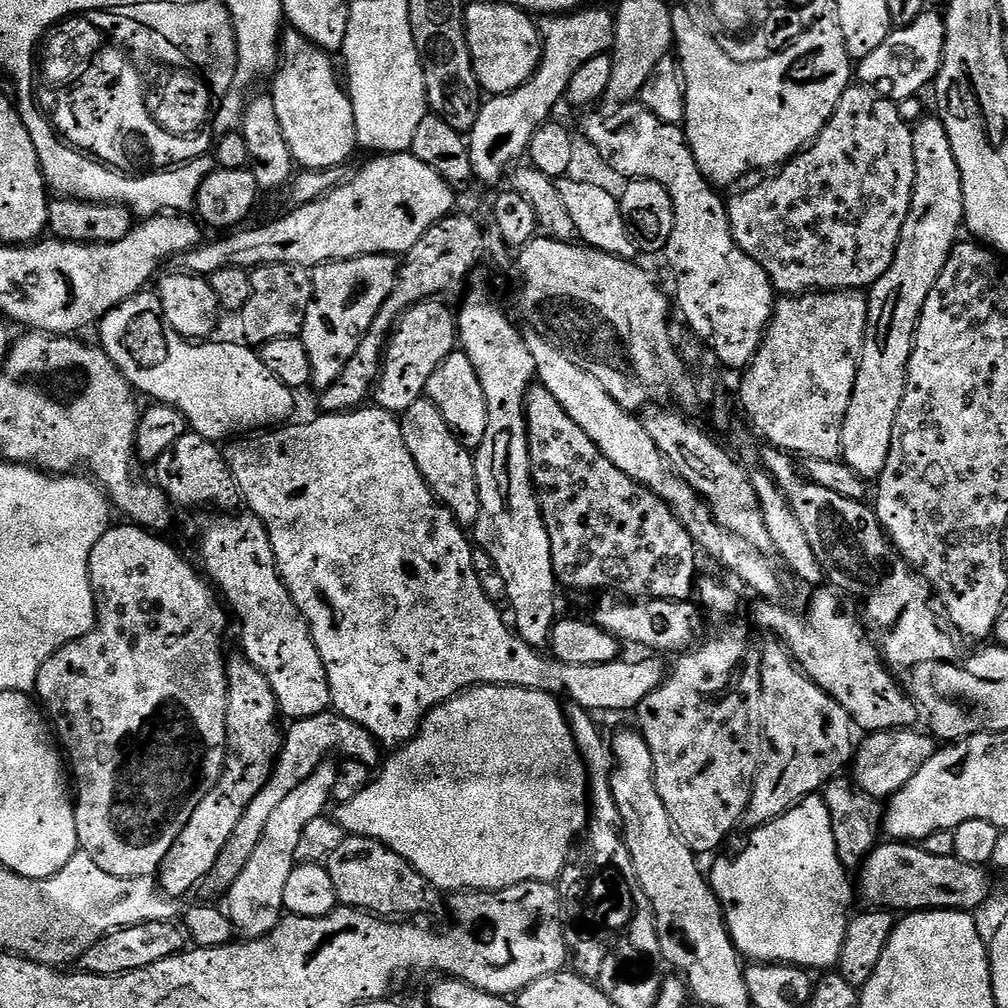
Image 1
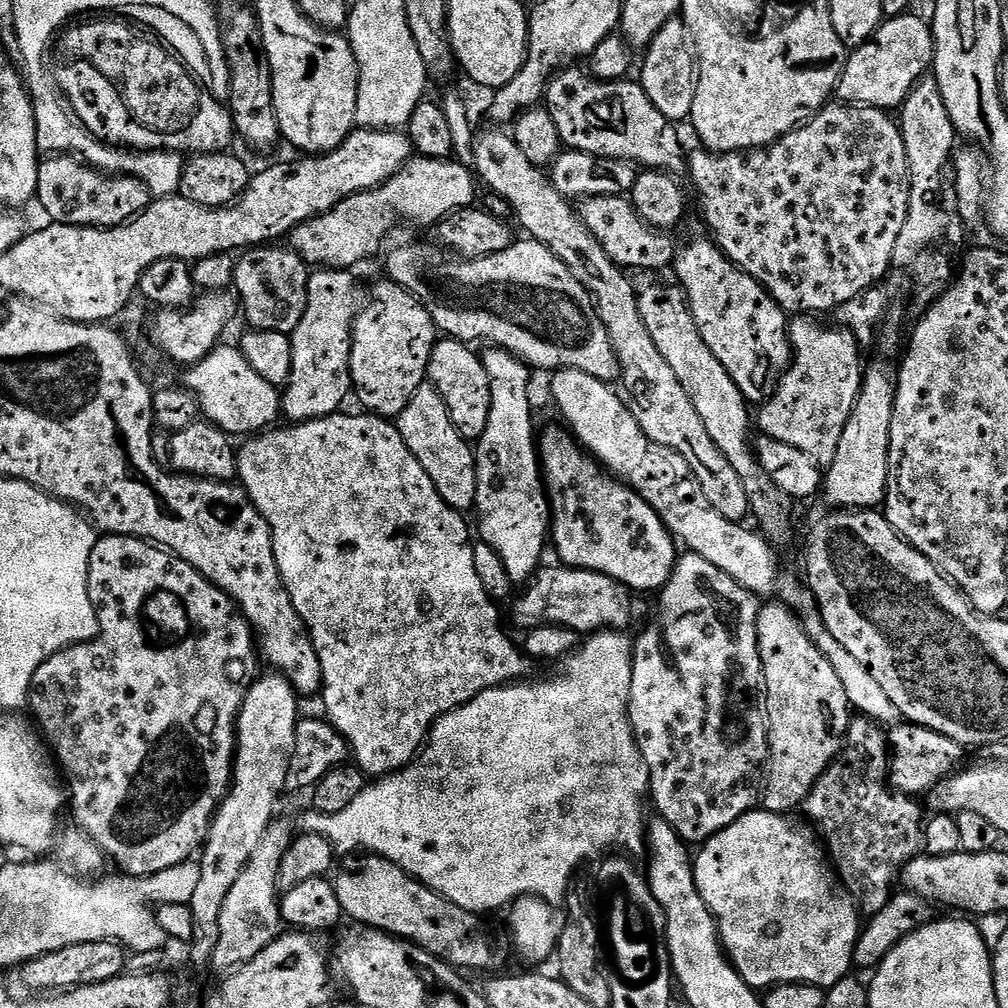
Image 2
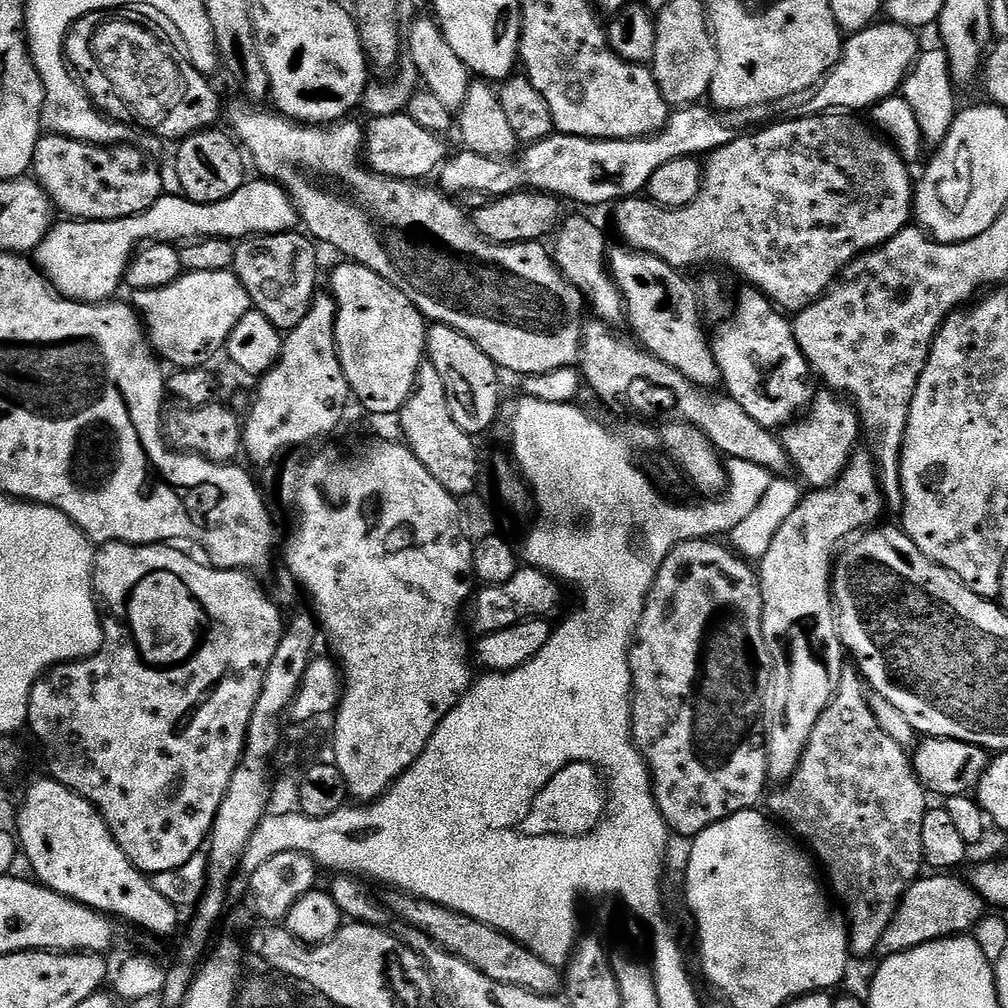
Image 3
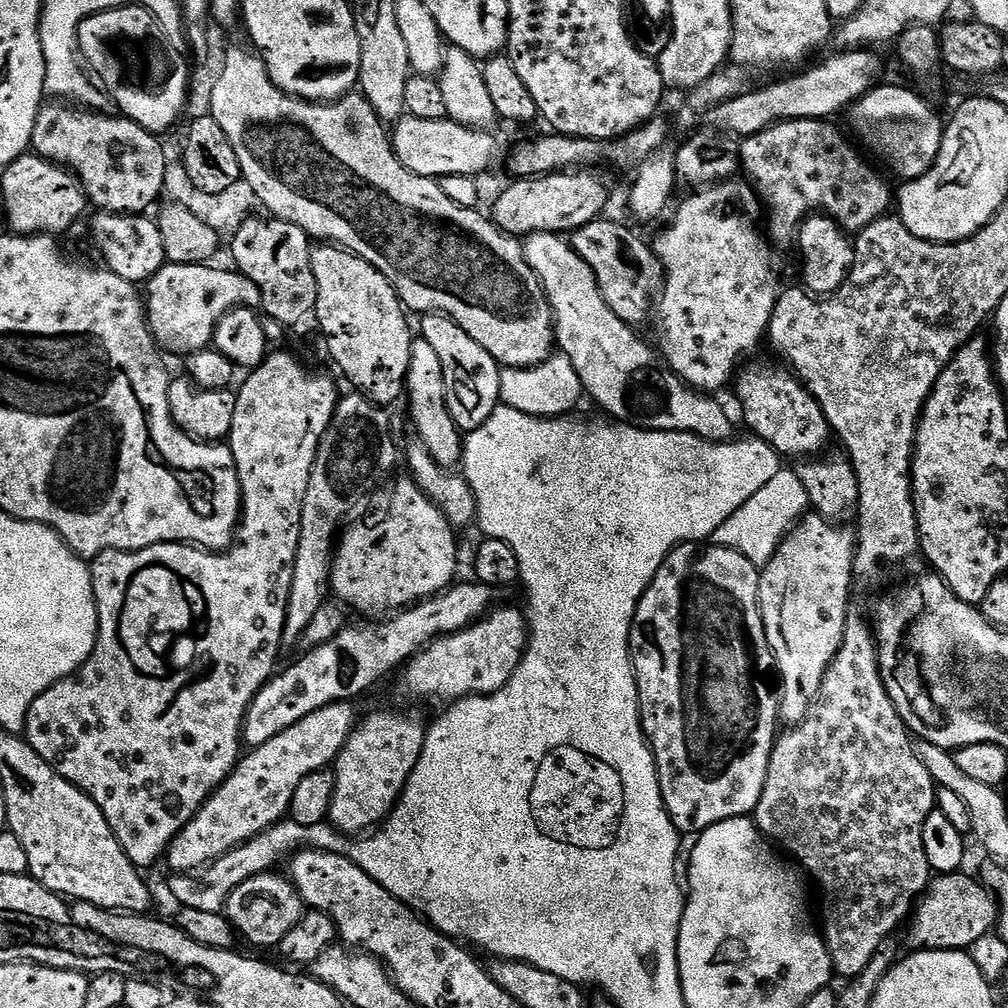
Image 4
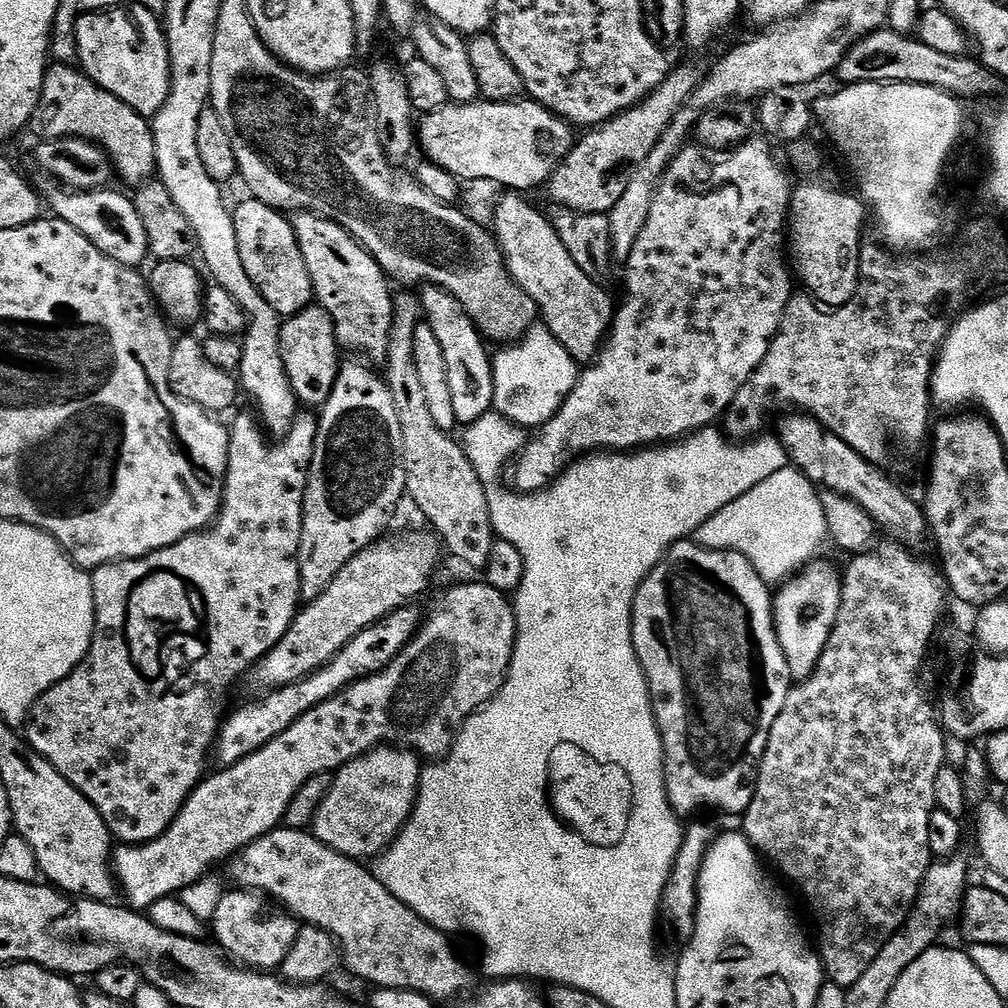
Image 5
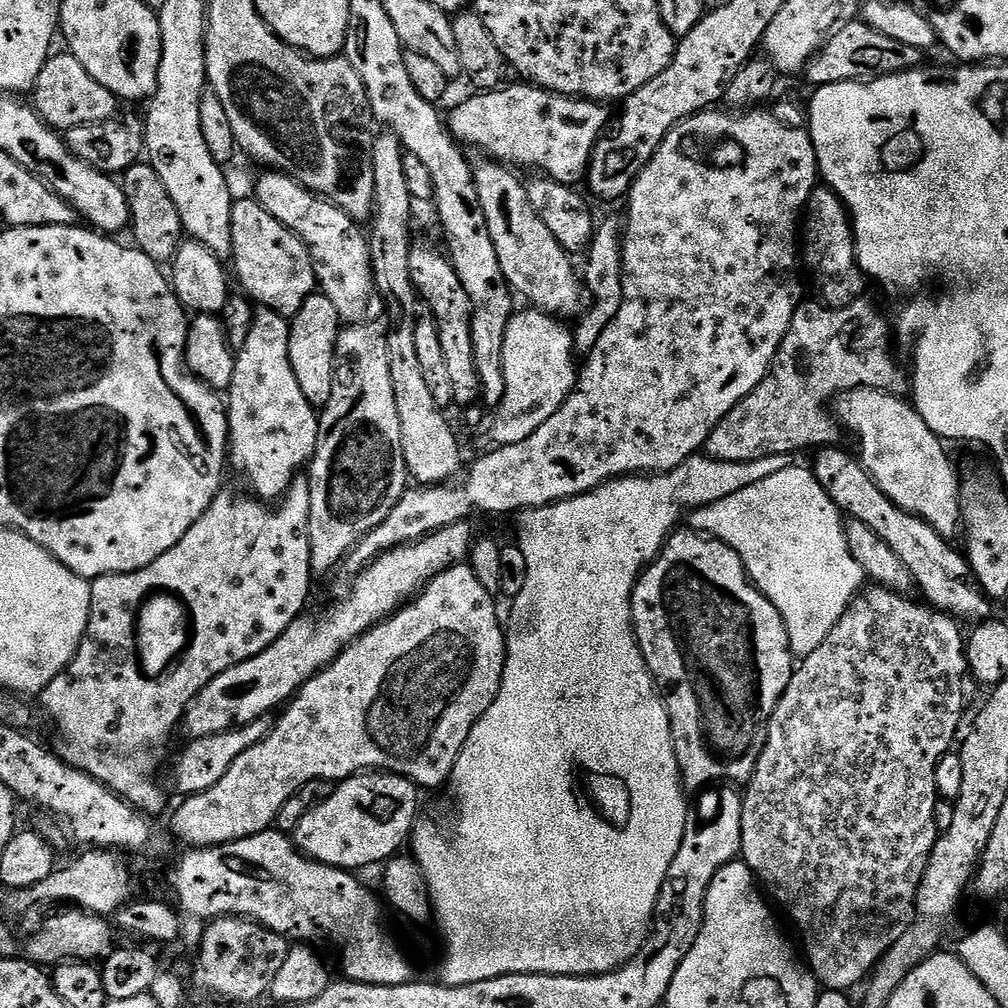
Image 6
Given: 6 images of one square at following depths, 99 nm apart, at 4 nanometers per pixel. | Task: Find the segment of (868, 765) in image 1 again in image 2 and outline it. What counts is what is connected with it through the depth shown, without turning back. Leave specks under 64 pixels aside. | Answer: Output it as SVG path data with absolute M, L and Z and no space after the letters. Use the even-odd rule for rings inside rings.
M900 722L895 725L887 733L888 751L890 759L888 762L888 774L890 783L899 795L910 796L913 798L920 798L920 795L931 793L936 785L941 784L948 779L953 772L961 767L964 752L966 752L965 745L954 742L950 738L946 738L946 734L938 734L929 728L923 728L917 724L909 724L907 722Z

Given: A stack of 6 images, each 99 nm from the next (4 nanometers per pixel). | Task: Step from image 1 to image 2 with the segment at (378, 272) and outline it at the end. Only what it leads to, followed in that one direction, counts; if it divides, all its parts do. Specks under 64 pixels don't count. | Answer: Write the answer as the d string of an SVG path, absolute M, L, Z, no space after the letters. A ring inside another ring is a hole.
M316 270L308 277L308 297L306 298L306 314L302 314L302 322L291 332L292 353L294 362L290 370L290 378L282 392L282 412L285 417L289 416L289 421L303 422L305 420L321 420L324 416L335 416L341 411L344 399L352 392L352 375L350 374L350 354L352 353L352 328L356 325L357 318L360 317L361 310L366 303L366 288L363 288L358 281L352 277L353 273L348 270Z

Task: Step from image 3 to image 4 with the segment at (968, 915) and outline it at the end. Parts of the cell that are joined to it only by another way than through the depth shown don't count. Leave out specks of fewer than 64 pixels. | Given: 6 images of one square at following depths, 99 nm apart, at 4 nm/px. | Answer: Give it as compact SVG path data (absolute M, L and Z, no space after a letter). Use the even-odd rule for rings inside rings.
M940 874L929 883L907 921L909 949L918 952L958 952L971 950L978 938L997 927L998 901L979 879L966 874Z

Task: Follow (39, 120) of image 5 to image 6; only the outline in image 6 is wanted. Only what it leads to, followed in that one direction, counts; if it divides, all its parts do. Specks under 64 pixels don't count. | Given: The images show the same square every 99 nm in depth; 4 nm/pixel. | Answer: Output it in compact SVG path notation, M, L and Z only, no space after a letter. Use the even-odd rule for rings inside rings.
M58 52L49 55L47 62L42 66L42 74L38 74L36 86L30 93L31 103L40 117L61 134L66 134L70 129L83 124L97 124L113 119L117 115L117 96L106 90L102 82L94 82L94 78L86 74L82 62L78 62L78 58L74 58L71 52Z

